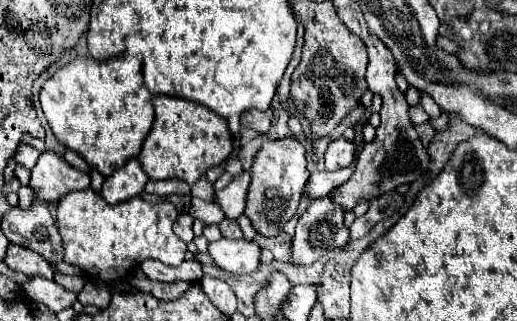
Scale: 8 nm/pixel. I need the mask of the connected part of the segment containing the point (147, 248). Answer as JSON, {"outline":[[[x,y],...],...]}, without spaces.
{"outline":[[[91,187],[67,193],[57,205],[57,225],[63,237],[65,261],[85,269],[93,279],[113,281],[125,277],[129,267],[145,259],[157,259],[165,265],[181,265],[187,245],[175,237],[173,223],[179,211],[173,203],[147,203],[141,197],[109,205]]]}

